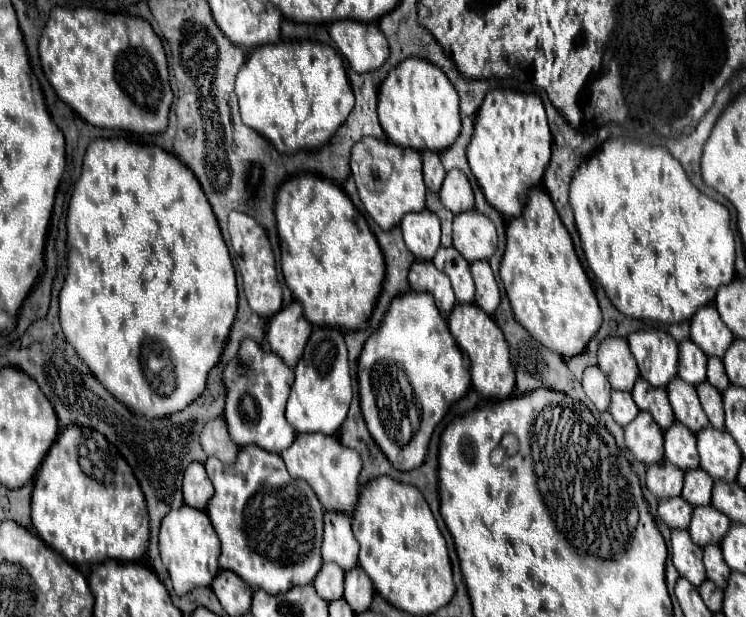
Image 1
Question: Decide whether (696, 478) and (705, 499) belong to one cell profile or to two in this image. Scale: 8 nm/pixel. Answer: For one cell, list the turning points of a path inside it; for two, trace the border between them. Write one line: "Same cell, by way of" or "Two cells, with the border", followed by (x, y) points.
Same cell, by way of (706, 487)

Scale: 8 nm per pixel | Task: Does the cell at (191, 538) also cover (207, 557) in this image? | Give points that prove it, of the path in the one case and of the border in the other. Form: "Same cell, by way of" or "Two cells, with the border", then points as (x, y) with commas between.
Same cell, by way of (197, 534)

